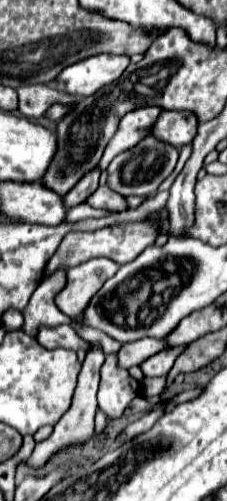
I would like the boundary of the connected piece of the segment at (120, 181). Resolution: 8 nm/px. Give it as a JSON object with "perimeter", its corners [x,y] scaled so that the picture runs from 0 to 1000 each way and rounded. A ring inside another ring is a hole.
{"perimeter":[[[683,269],[630,277],[630,285],[604,285],[595,293],[577,293],[577,301],[551,301],[542,309],[515,309],[489,329],[471,333],[471,373],[515,381],[542,393],[568,393],[586,385],[621,385],[621,389],[674,389],[692,381],[692,373],[762,345],[771,329],[789,317],[789,297],[700,281]]]}

